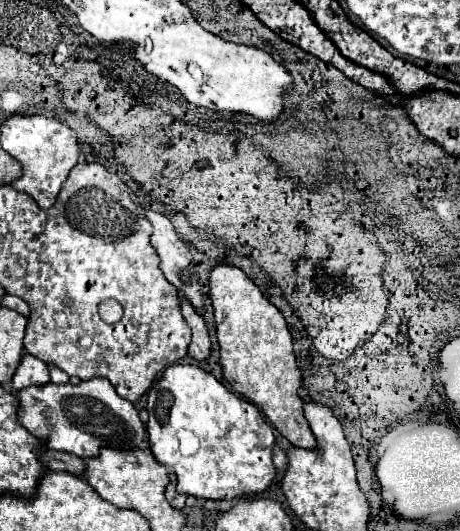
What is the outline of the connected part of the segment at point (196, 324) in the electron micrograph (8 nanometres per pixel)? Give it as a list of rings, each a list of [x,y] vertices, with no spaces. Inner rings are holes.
[[[181,298],[181,314],[185,318],[185,322],[189,324],[189,328],[193,330],[193,338],[189,344],[189,356],[203,360],[209,356],[211,350],[211,340],[205,328],[203,318],[197,314],[197,310],[193,310],[193,306],[189,306],[189,302],[185,302],[185,298]]]

